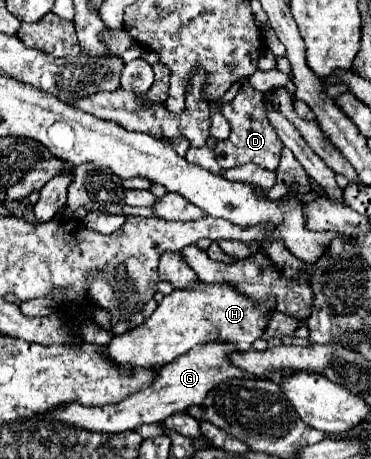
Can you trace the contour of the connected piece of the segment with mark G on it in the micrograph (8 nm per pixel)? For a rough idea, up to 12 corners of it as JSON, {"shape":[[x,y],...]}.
{"shape":[[200,344],[118,404],[66,404],[38,420],[126,432],[254,378],[234,344]]}

